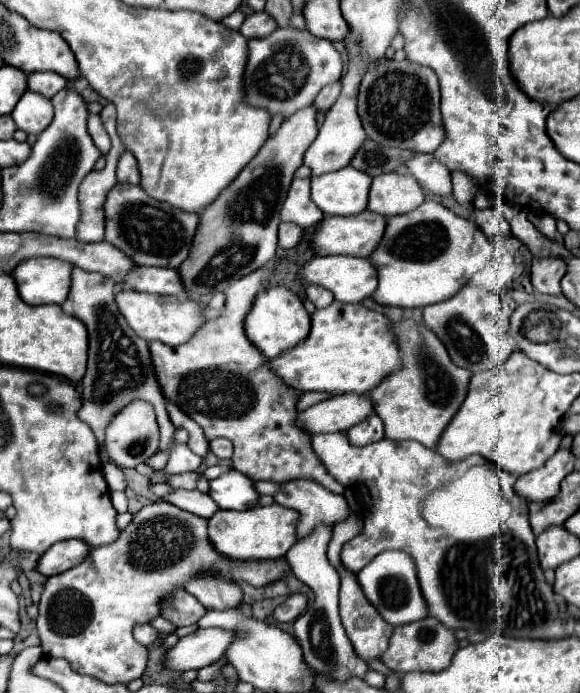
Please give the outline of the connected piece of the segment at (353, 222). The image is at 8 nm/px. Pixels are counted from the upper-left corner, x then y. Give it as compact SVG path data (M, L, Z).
M368 209L352 217L326 217L314 231L310 245L316 255L368 257L384 235L386 219Z

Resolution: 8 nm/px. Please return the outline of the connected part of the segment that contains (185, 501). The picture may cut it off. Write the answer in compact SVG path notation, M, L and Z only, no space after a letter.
M172 489L170 493L166 493L162 497L164 501L184 509L184 511L190 511L194 515L200 515L200 517L212 517L216 511L218 511L218 505L210 499L210 495L206 493L200 493L198 489L194 491L188 491L188 489Z

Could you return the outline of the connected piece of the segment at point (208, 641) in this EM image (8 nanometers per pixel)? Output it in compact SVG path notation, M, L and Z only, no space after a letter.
M196 629L194 633L180 637L176 647L166 657L166 669L190 671L202 669L224 657L228 645L232 645L236 633L226 629Z

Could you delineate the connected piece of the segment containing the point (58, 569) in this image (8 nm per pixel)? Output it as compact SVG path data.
M80 539L58 541L44 555L40 555L36 571L46 575L46 577L64 573L64 571L72 569L74 565L78 565L80 561L84 561L88 551L90 551L90 545L80 541Z

